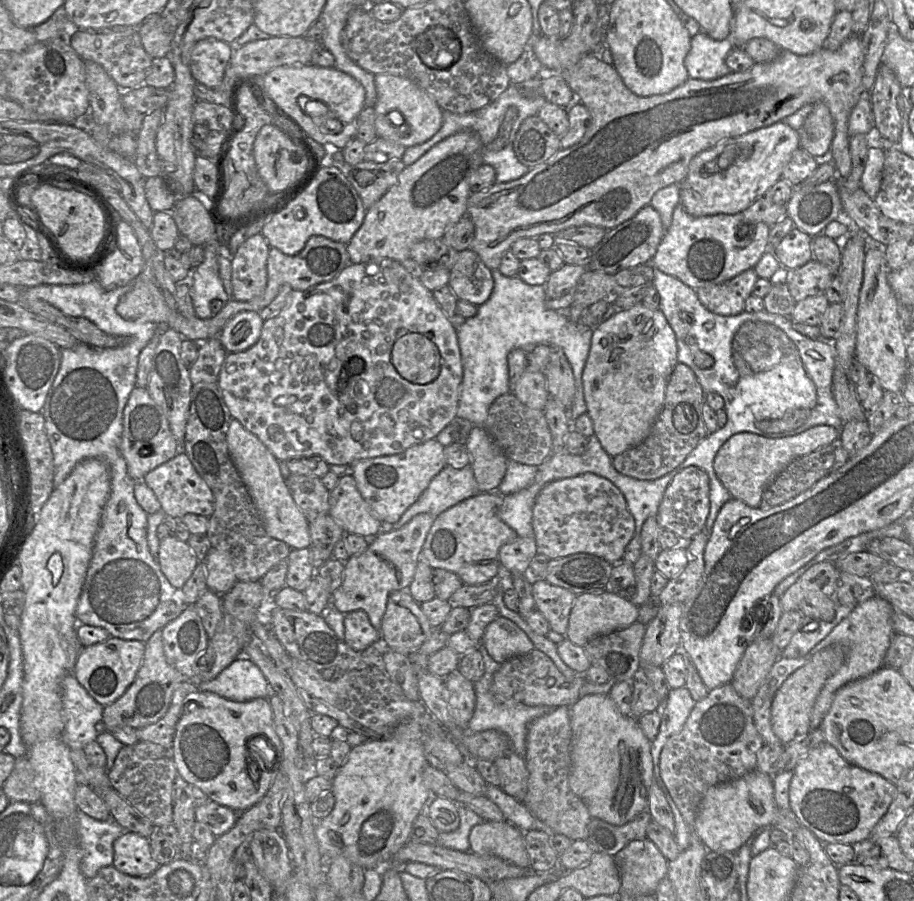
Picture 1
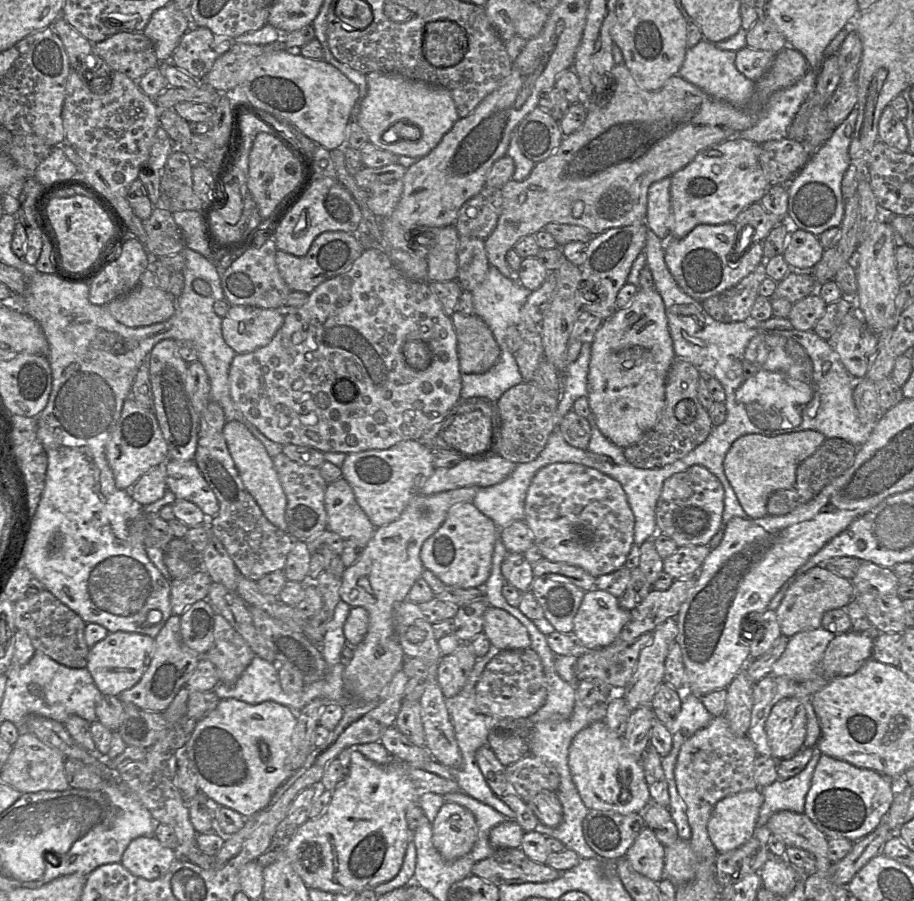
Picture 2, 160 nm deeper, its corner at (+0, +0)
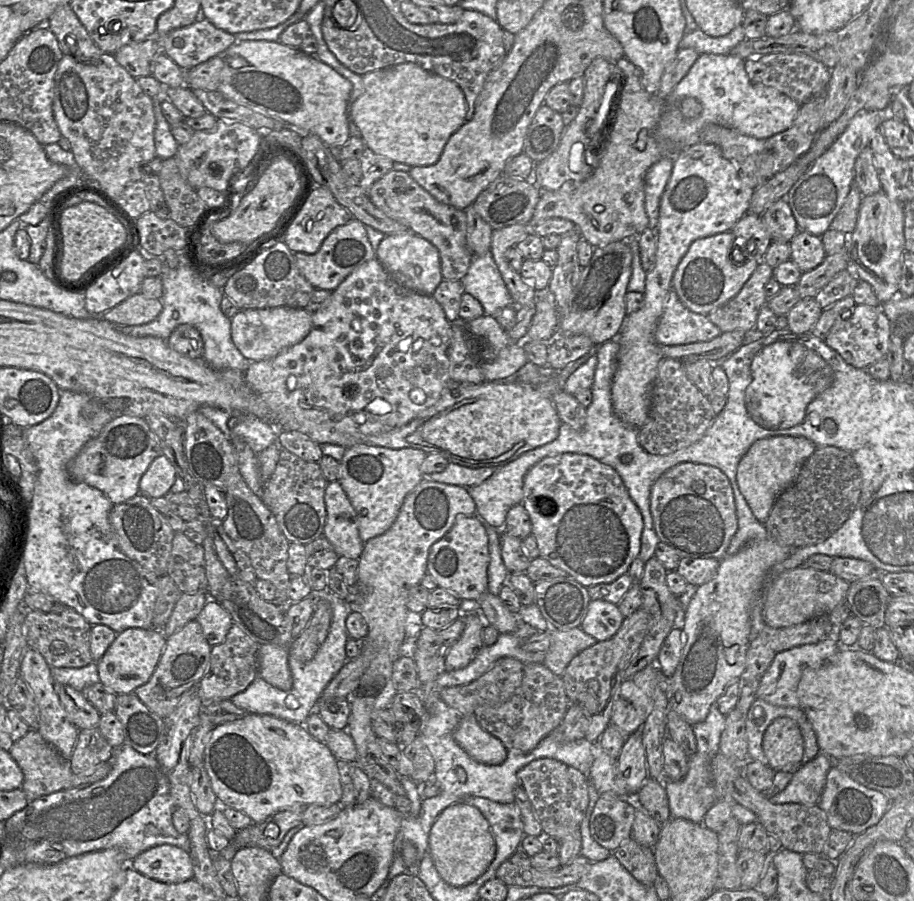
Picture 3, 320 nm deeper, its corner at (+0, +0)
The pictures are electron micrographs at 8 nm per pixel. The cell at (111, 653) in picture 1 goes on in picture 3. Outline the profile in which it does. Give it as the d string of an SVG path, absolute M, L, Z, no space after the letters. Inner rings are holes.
M127 628L117 633L114 641L96 663L99 682L116 695L133 693L150 679L166 644L162 630Z

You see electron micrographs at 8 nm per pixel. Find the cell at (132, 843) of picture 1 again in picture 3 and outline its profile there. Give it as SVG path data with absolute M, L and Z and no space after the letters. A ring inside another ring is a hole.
M170 844L145 850L132 859L129 866L148 878L165 883L180 883L194 877L189 853Z

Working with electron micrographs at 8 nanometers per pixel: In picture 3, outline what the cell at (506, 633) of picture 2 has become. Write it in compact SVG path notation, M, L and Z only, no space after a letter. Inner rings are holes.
M458 515L451 529L429 552L427 573L442 587L461 600L472 599L480 604L480 613L487 625L494 626L500 634L511 633L517 629L517 615L511 613L498 595L488 590L488 566L490 554L486 524L475 515Z

